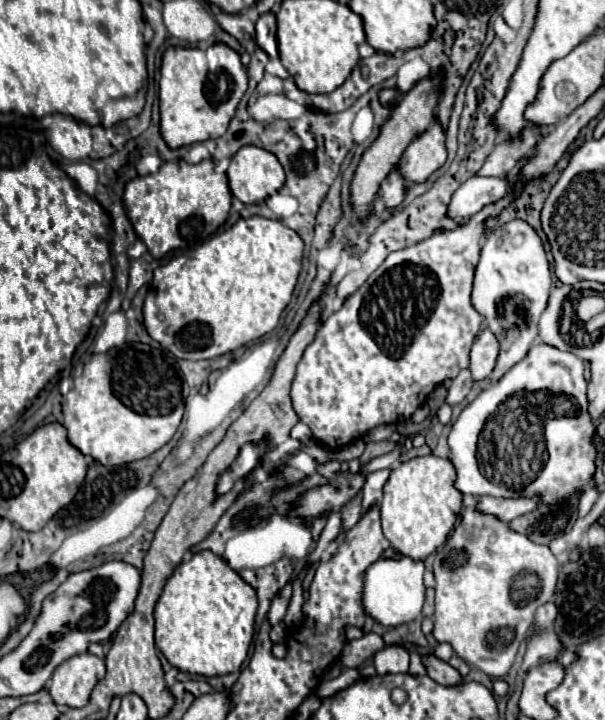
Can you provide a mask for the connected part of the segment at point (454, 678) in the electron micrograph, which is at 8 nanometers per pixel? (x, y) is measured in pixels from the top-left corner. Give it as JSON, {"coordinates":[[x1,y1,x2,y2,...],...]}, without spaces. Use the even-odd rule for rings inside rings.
{"coordinates":[[432,653,430,655,424,655,422,661,424,661,426,669,428,669,428,675,434,677,434,681,438,681,440,685,454,687,454,685,460,685,462,683,460,673,454,667,450,667,448,663,440,661,436,655,432,655]]}

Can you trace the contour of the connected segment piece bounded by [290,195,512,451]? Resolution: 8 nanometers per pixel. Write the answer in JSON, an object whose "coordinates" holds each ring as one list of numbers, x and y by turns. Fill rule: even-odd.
{"coordinates":[[508,195,502,201,484,207,468,219,466,225,454,231,432,235,412,247,392,253,366,283,324,321,298,363,290,391,294,411,300,421,310,427,320,447,340,451,378,425,408,421,434,387,466,369,470,345,482,325,482,315,470,303,482,229,490,217,496,217,510,203,510,199,512,197]]}

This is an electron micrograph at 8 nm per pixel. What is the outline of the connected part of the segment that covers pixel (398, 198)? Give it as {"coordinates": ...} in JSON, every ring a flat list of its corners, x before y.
{"coordinates":[[394,167,394,169,388,173,388,177,382,181,380,189,384,191,386,207,394,209,394,207,398,207,398,205,402,203,402,199,404,199,404,191,406,191,406,181,404,181,404,177,400,175,398,167]]}

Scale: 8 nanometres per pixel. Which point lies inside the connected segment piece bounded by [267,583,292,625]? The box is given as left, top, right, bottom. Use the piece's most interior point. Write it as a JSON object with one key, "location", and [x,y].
{"location":[278,608]}

